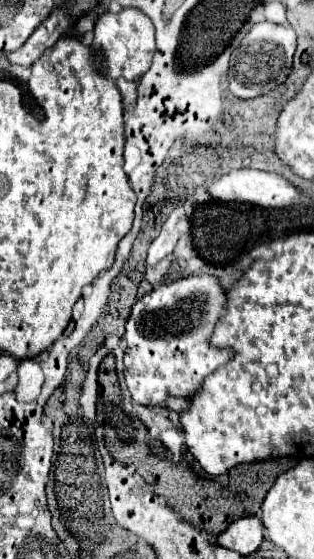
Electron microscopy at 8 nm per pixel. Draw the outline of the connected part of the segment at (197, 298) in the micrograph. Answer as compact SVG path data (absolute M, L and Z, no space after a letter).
M189 275L177 279L169 285L161 285L153 293L143 295L131 311L125 331L125 383L131 391L133 401L141 405L165 405L169 397L191 397L201 389L201 383L207 375L211 375L217 367L229 363L233 359L233 349L229 347L213 347L209 343L213 335L213 327L225 315L227 307L227 291L221 287L221 281L215 275Z

